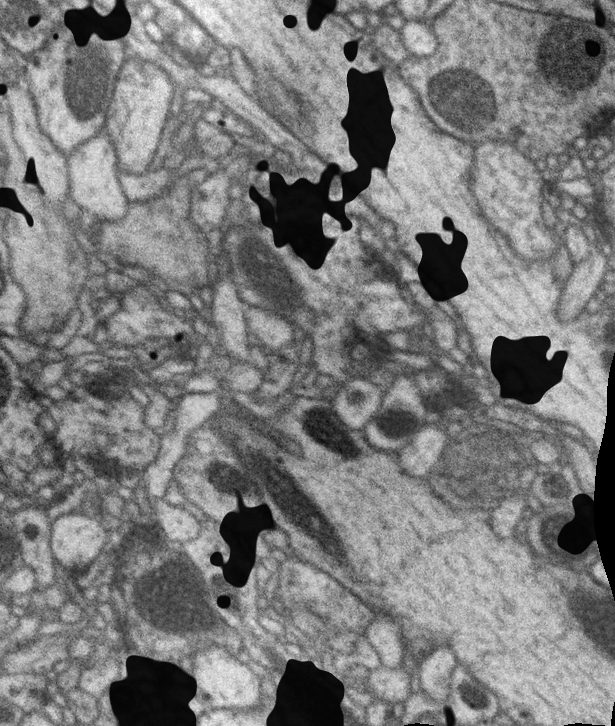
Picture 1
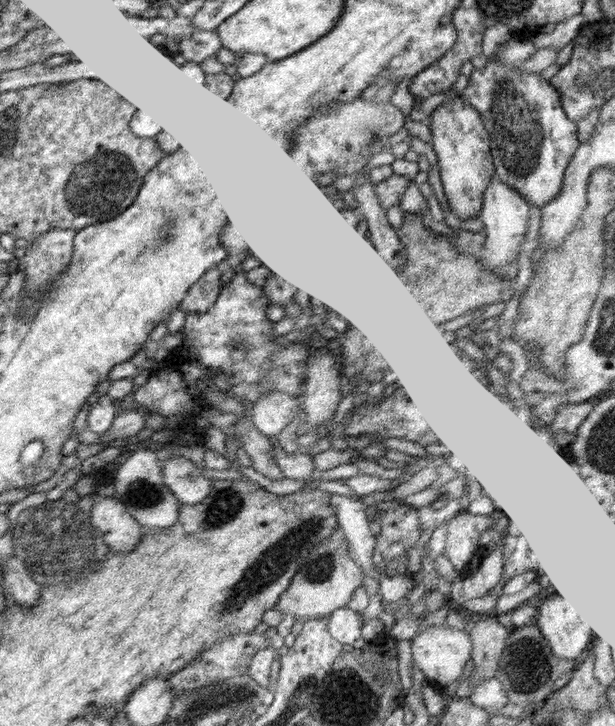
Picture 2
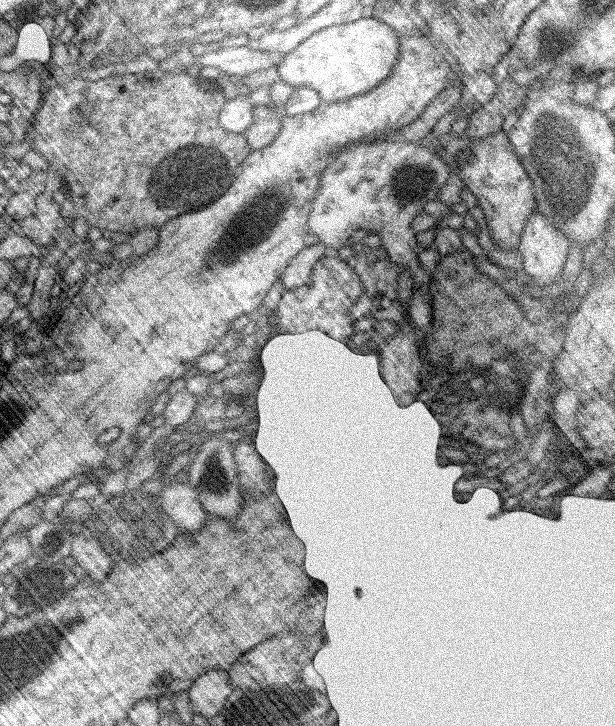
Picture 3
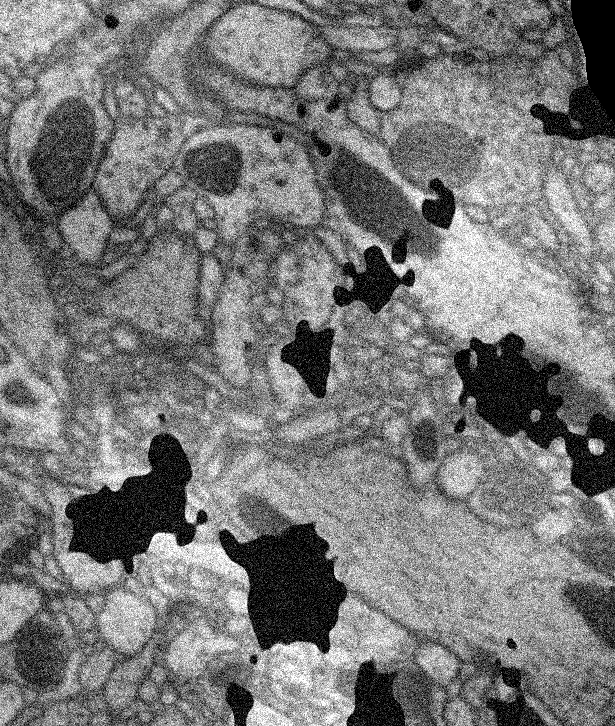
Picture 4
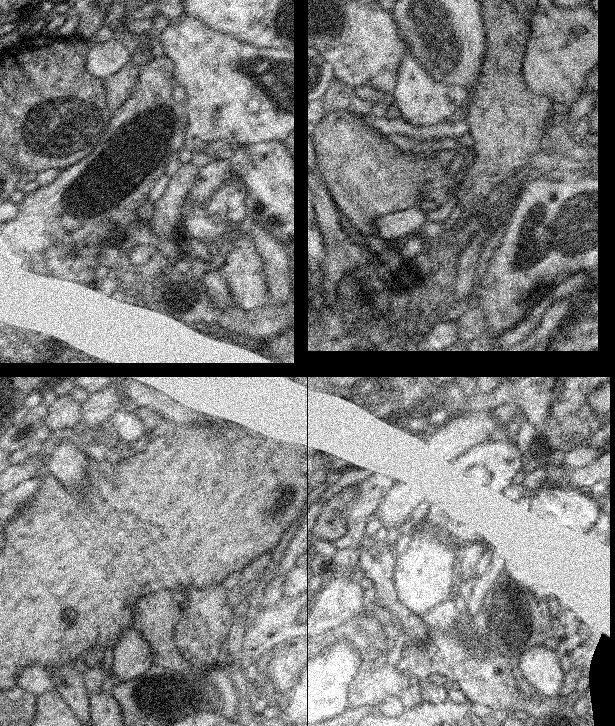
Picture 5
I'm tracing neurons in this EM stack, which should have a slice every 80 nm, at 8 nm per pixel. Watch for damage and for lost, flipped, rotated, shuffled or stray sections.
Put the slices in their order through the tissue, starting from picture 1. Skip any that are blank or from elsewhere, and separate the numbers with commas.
1, 2, 3, 4, 5

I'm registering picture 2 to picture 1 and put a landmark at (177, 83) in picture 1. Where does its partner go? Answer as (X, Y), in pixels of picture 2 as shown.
(432, 136)

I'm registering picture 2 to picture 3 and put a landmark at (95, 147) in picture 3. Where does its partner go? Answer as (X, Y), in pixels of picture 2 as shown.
(7, 159)

